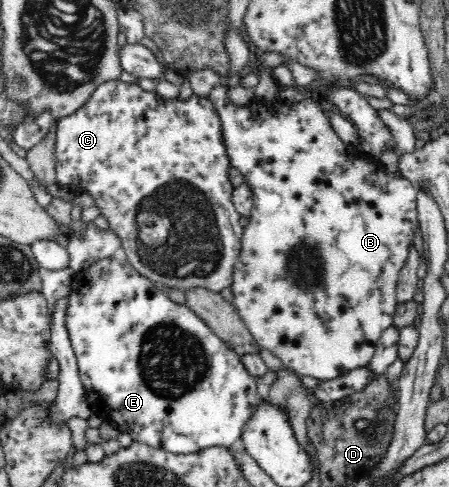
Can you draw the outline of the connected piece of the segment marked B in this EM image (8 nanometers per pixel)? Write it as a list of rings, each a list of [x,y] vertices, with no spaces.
[[[223,83],[220,86],[216,86],[216,88],[212,88],[212,92],[208,94],[208,98],[218,111],[220,111],[220,119],[222,119],[222,125],[224,125],[224,141],[226,141],[226,147],[228,147],[228,155],[230,155],[231,166],[236,168],[242,173],[244,177],[244,182],[248,184],[250,188],[252,188],[252,198],[253,198],[253,208],[249,217],[248,225],[243,228],[243,235],[241,238],[241,247],[239,252],[238,260],[234,265],[233,277],[231,290],[234,295],[234,304],[233,306],[237,309],[239,316],[242,317],[242,321],[245,324],[245,327],[248,329],[248,332],[252,334],[253,339],[259,344],[260,347],[266,348],[269,350],[276,358],[279,358],[282,361],[284,366],[292,369],[299,376],[310,376],[312,378],[318,378],[320,381],[328,381],[335,378],[338,378],[340,375],[346,375],[351,370],[360,368],[360,367],[368,367],[368,364],[372,362],[372,356],[374,356],[374,352],[376,352],[376,344],[378,344],[378,340],[380,340],[380,336],[382,336],[384,330],[387,330],[388,327],[394,325],[394,314],[396,312],[396,308],[398,308],[398,299],[396,298],[396,287],[400,274],[400,270],[404,268],[404,265],[407,261],[407,256],[409,255],[409,244],[413,241],[414,238],[414,229],[416,228],[416,224],[418,224],[419,220],[417,217],[417,190],[412,186],[412,183],[404,178],[390,177],[388,173],[385,172],[384,168],[380,164],[380,160],[374,160],[374,162],[368,162],[365,158],[363,158],[363,154],[359,154],[352,145],[346,144],[342,142],[338,135],[335,133],[335,130],[331,127],[327,116],[325,116],[326,108],[318,103],[314,103],[310,101],[310,99],[304,99],[301,103],[296,103],[293,105],[285,105],[279,100],[276,101],[268,101],[265,102],[262,108],[258,108],[260,104],[258,102],[251,102],[247,106],[236,106],[235,104],[230,104],[227,99],[227,90],[230,86],[230,83]]]

